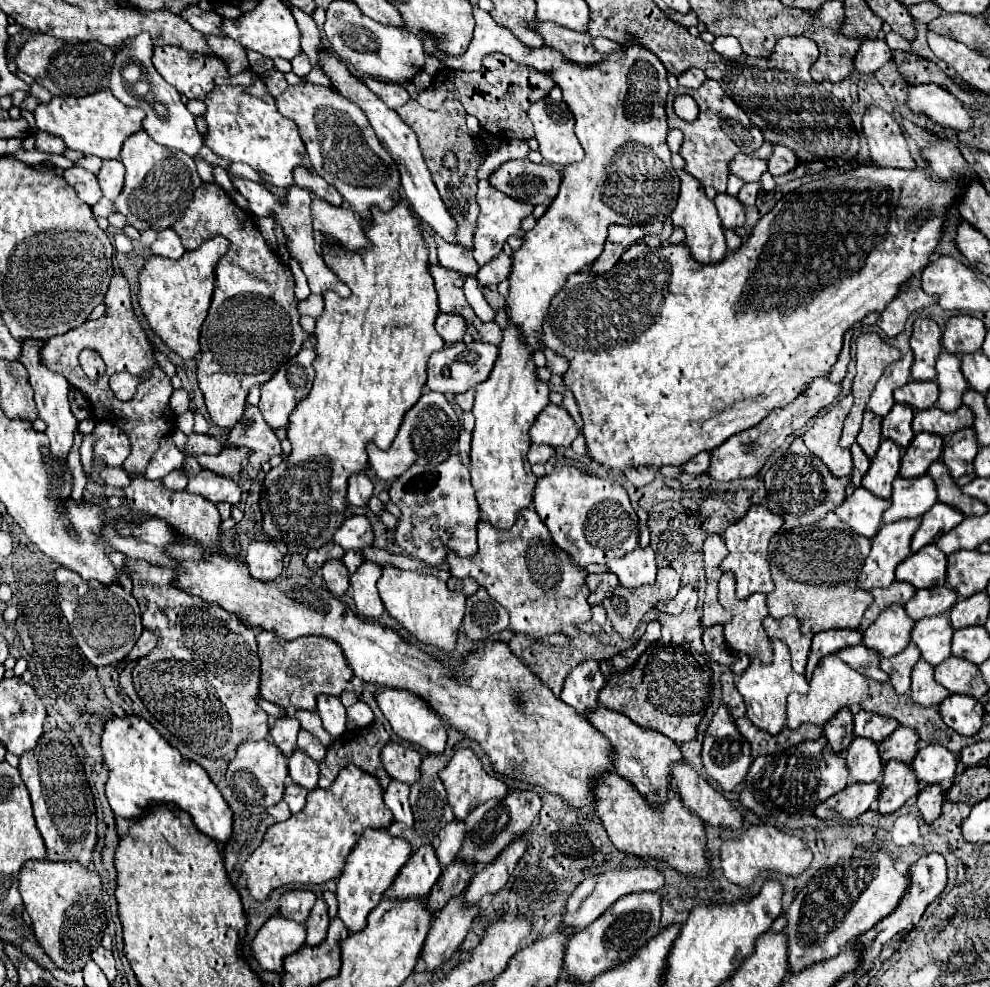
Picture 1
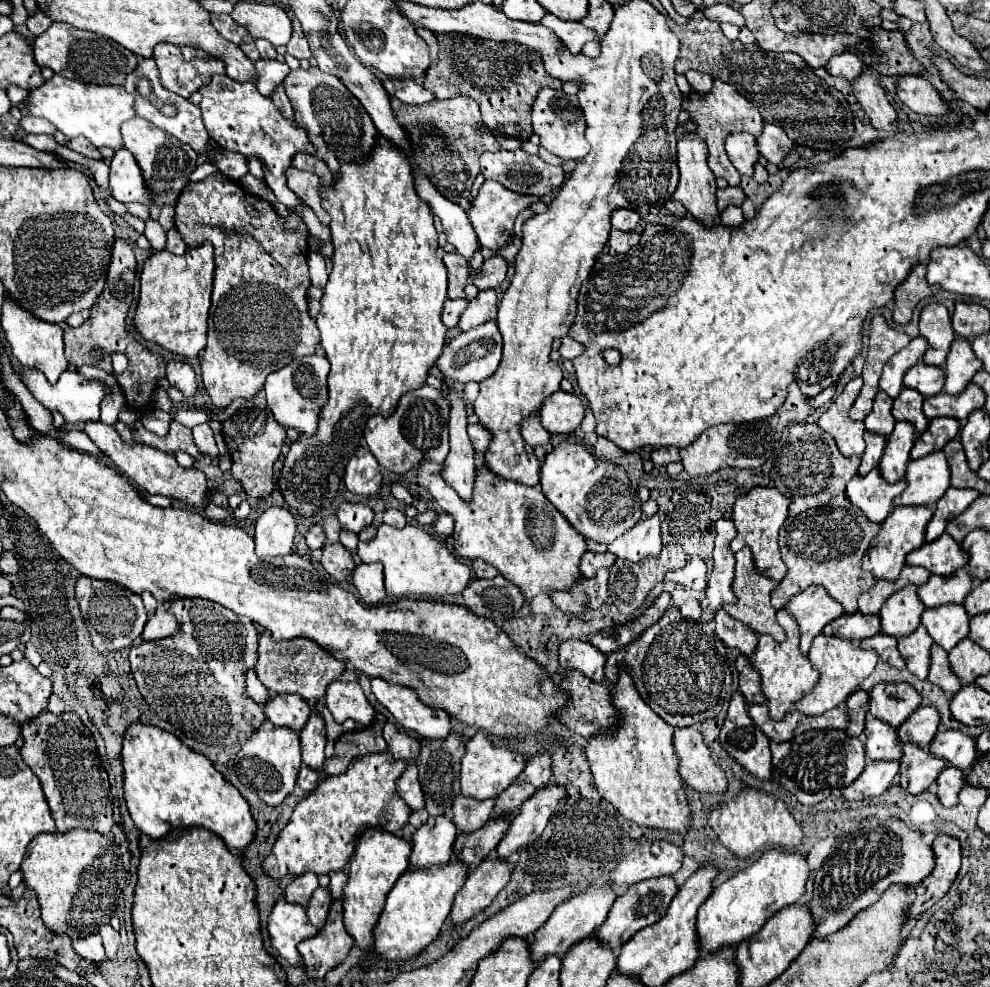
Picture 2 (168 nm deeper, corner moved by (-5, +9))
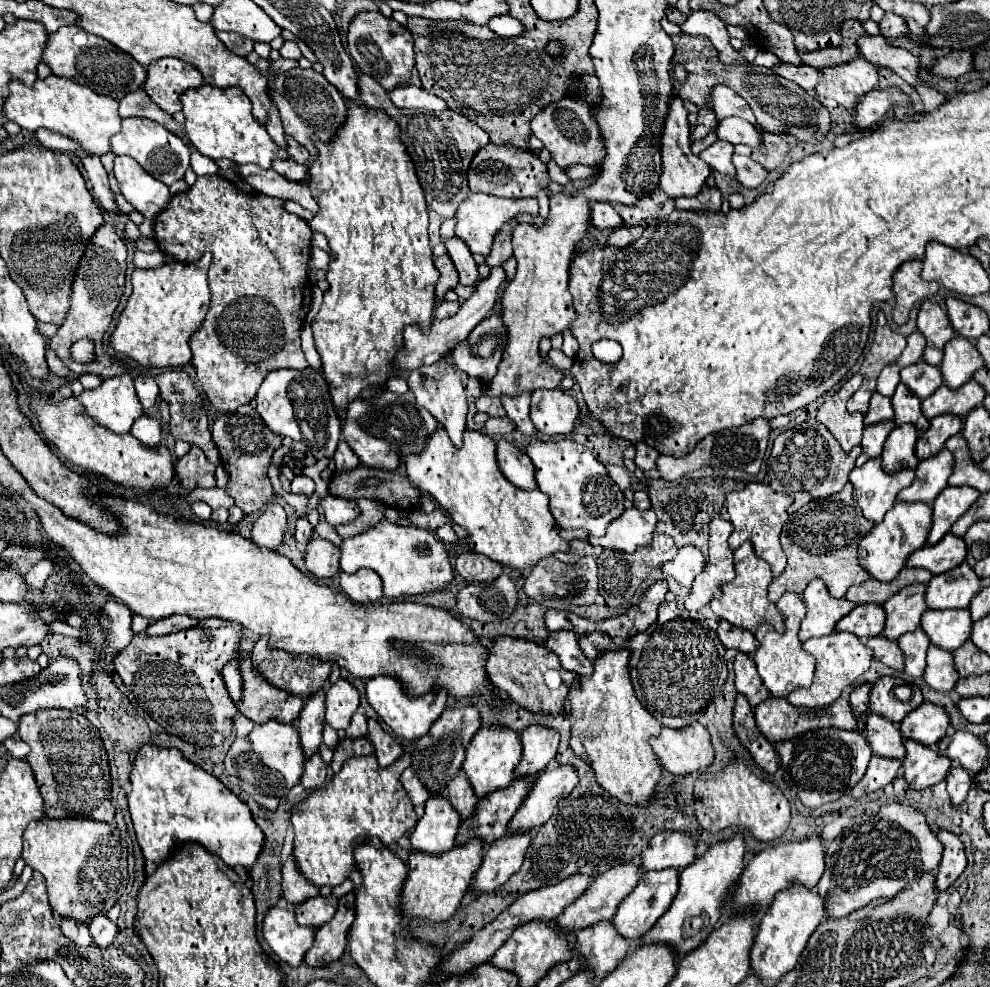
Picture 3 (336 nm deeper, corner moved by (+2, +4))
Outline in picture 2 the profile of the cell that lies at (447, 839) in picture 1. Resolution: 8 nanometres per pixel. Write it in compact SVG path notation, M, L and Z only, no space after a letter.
M458 795L452 807L452 821L456 823L460 833L472 833L480 829L492 815L494 799L466 799L466 795Z

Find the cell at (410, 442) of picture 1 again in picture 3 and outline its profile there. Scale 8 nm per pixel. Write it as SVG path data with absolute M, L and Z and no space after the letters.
M365 390L363 400L355 400L349 404L343 434L345 442L359 456L361 464L369 468L397 470L403 456L423 452L427 440L437 432L437 428L439 422L417 404L411 392L399 396L385 390L381 396L373 398L373 390Z

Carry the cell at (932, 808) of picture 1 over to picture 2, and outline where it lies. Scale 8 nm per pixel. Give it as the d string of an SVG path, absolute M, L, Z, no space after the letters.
M946 767L938 777L938 799L944 807L958 805L958 793L964 787L966 779L958 767Z

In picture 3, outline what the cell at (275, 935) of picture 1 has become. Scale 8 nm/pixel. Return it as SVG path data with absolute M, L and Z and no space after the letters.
M273 906L263 920L263 938L271 950L289 966L301 966L305 952L313 944L315 930L299 926L293 910Z

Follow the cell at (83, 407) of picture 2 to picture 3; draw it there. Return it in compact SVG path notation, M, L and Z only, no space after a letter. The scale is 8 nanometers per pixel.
M129 374L103 380L101 386L93 390L87 388L73 398L85 408L83 416L93 418L99 426L115 434L129 432L133 422L143 416L143 408Z

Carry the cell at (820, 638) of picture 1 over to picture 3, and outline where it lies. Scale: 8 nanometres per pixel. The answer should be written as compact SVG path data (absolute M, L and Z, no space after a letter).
M861 604L855 606L845 618L835 626L835 632L851 632L861 640L867 640L875 634L881 634L885 628L885 612L881 606Z

